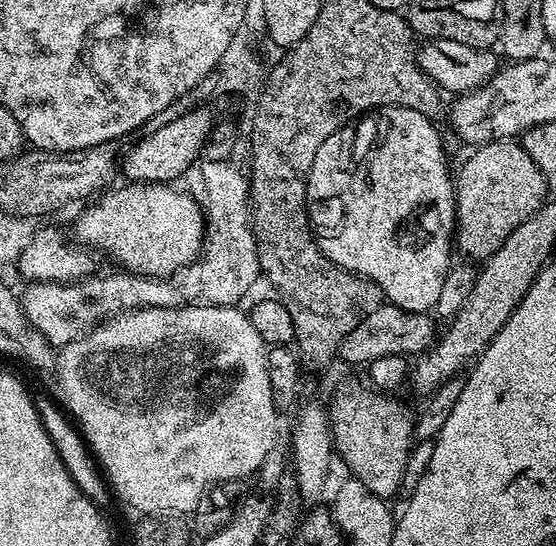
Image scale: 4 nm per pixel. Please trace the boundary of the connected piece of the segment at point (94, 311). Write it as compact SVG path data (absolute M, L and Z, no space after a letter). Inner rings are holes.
M117 271L110 275L92 275L77 282L31 282L21 294L22 307L30 324L55 349L87 335L95 326L128 310L148 307L172 307L185 304L183 291L171 278L140 276Z

